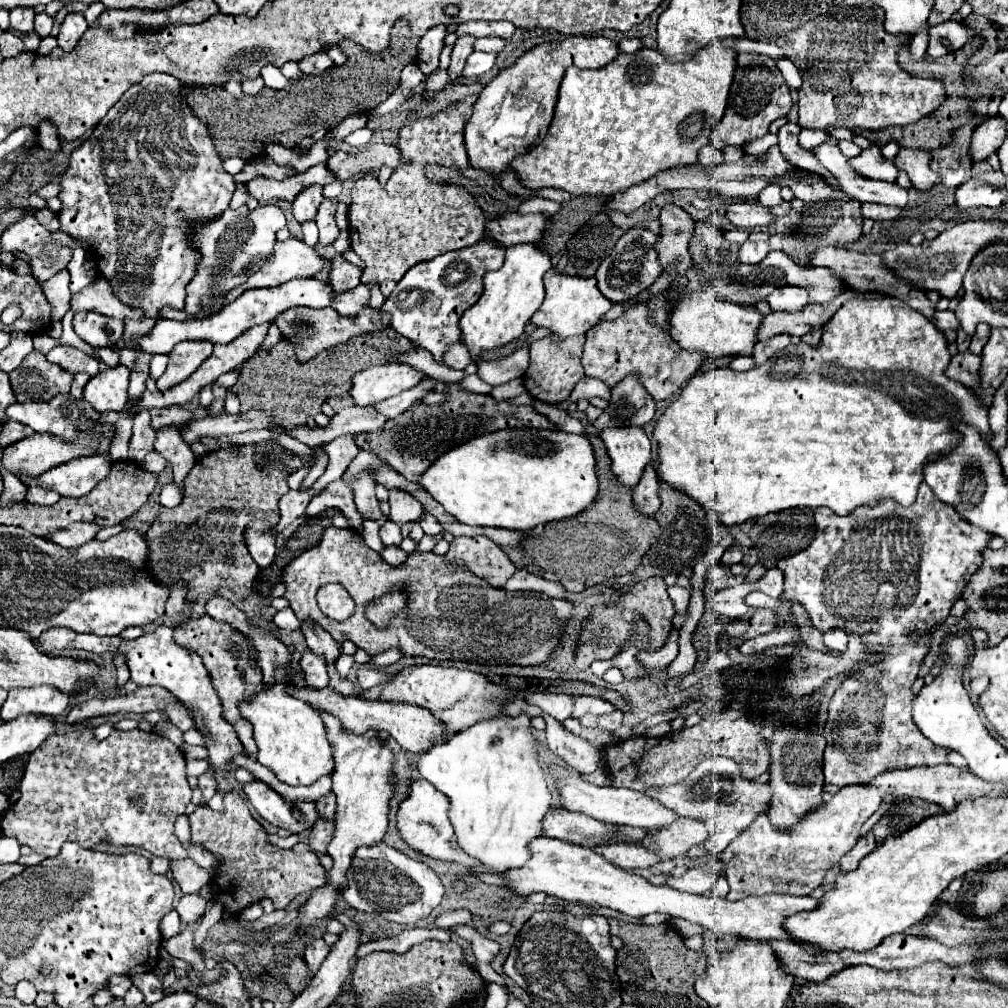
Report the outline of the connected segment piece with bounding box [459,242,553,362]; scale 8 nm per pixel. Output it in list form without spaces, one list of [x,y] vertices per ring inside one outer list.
[[[517,244],[507,248],[505,264],[497,272],[487,272],[483,276],[481,298],[463,314],[461,318],[461,340],[467,344],[475,362],[479,362],[481,350],[493,350],[515,338],[525,330],[529,318],[537,312],[545,298],[543,276],[551,270],[551,256],[537,244]]]

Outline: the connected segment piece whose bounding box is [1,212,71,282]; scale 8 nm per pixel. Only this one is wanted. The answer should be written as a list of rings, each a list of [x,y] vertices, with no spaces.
[[[25,212],[17,222],[7,226],[1,234],[1,252],[25,252],[33,266],[31,274],[45,282],[55,272],[65,268],[71,260],[71,248],[55,244],[51,232],[45,230],[31,212]]]

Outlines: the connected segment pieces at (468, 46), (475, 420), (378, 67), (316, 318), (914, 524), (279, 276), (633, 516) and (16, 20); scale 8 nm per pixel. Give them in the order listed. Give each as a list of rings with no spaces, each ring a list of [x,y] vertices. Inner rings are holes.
[[[463,34],[463,36],[457,38],[455,48],[453,48],[453,54],[451,54],[451,64],[449,64],[451,80],[455,80],[457,76],[461,76],[463,62],[465,62],[467,56],[473,52],[473,42],[475,42],[475,36],[471,36],[471,34]]]
[[[449,384],[445,390],[449,400],[441,406],[419,404],[409,408],[405,414],[387,420],[385,428],[379,432],[363,432],[355,436],[359,448],[375,450],[379,458],[383,458],[393,470],[399,470],[411,482],[419,482],[423,472],[447,450],[469,442],[471,438],[491,434],[505,428],[555,428],[555,424],[539,414],[533,406],[515,406],[509,400],[497,402],[491,394],[475,394],[459,388],[457,384]]]
[[[397,20],[393,30],[397,30],[397,34],[391,36],[389,48],[385,48],[381,54],[369,54],[369,50],[355,46],[355,42],[341,40],[341,50],[347,56],[343,66],[333,66],[333,70],[323,74],[301,74],[299,80],[289,80],[283,90],[263,88],[255,96],[243,94],[241,98],[231,98],[223,86],[209,90],[187,86],[185,92],[195,114],[209,124],[221,158],[241,156],[251,160],[263,154],[245,150],[245,146],[251,144],[263,146],[267,142],[277,142],[293,148],[301,138],[313,136],[321,128],[329,130],[351,114],[367,114],[367,110],[391,94],[399,82],[401,70],[409,64],[417,64],[419,36],[409,30],[405,20]]]
[[[289,308],[289,310],[285,310],[283,314],[277,316],[275,324],[283,332],[283,336],[287,336],[287,338],[297,342],[297,346],[299,346],[299,360],[301,362],[307,362],[319,350],[343,344],[343,342],[351,340],[357,334],[389,328],[387,326],[387,314],[381,314],[379,308],[377,310],[375,308],[367,308],[367,310],[359,312],[357,316],[339,316],[339,312],[331,310],[331,308],[319,308],[319,310],[315,310],[315,308]]]
[[[923,484],[919,488],[919,494],[917,494],[917,502],[913,504],[913,508],[903,508],[891,500],[883,500],[879,502],[877,508],[855,508],[853,512],[849,512],[847,516],[837,516],[835,512],[827,510],[827,508],[817,508],[813,510],[815,512],[815,538],[813,542],[807,546],[807,550],[801,550],[793,556],[785,556],[781,560],[777,560],[777,568],[783,570],[785,574],[785,592],[783,596],[791,602],[799,602],[807,614],[811,614],[811,622],[813,626],[817,626],[819,630],[829,630],[829,628],[845,628],[847,632],[857,632],[861,636],[865,636],[867,644],[871,650],[877,650],[877,646],[881,644],[883,646],[883,660],[877,662],[877,664],[871,664],[871,666],[861,666],[859,670],[853,672],[851,680],[843,686],[837,688],[837,692],[833,694],[831,698],[831,704],[829,704],[829,718],[825,722],[825,728],[823,728],[823,736],[827,740],[827,748],[825,748],[825,756],[823,756],[823,770],[825,770],[825,784],[823,784],[823,792],[835,792],[839,790],[841,786],[847,786],[847,784],[865,784],[869,780],[873,780],[877,774],[881,772],[887,772],[887,770],[897,770],[897,768],[911,768],[911,766],[935,766],[935,764],[945,764],[947,762],[947,756],[949,756],[949,750],[941,748],[941,746],[935,746],[933,742],[929,742],[929,738],[925,738],[919,728],[915,726],[913,718],[911,718],[911,706],[913,706],[913,700],[915,700],[915,694],[911,692],[911,686],[919,674],[919,668],[923,664],[923,658],[927,654],[927,628],[943,622],[947,616],[949,616],[949,610],[951,606],[959,600],[959,594],[963,590],[963,586],[967,584],[967,578],[971,578],[973,570],[977,570],[979,566],[979,550],[983,550],[987,546],[987,540],[991,538],[991,534],[987,534],[985,530],[979,530],[979,528],[973,528],[969,522],[963,522],[959,518],[959,514],[955,514],[955,510],[951,510],[951,506],[943,506],[943,502],[939,502],[935,498],[935,494],[931,494],[931,488],[927,484]],[[911,630],[921,630],[925,632],[917,642],[909,642],[907,640],[907,634]]]
[[[289,238],[289,242],[277,242],[271,262],[263,264],[245,284],[231,290],[227,302],[233,302],[249,288],[275,288],[295,278],[315,278],[325,266],[331,266],[331,262],[303,240]]]
[[[587,434],[587,438],[595,446],[597,470],[601,480],[599,498],[595,500],[595,506],[575,518],[541,524],[529,530],[515,550],[507,548],[507,554],[517,568],[525,568],[547,580],[557,580],[569,592],[583,592],[607,578],[633,572],[645,556],[645,550],[649,550],[661,536],[659,522],[653,516],[643,516],[635,508],[631,498],[633,490],[623,486],[611,472],[611,458],[603,446],[603,440],[595,434]],[[621,552],[625,566],[617,568],[617,554]]]
[[[13,8],[11,10],[11,28],[17,32],[33,32],[35,10],[33,8]]]

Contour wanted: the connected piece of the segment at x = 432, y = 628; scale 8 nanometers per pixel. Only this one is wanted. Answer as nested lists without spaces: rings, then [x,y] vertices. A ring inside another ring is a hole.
[[[329,526],[323,532],[323,538],[315,548],[305,550],[285,566],[283,582],[287,586],[285,598],[291,602],[299,620],[311,618],[319,622],[335,640],[341,642],[349,638],[369,656],[397,648],[403,658],[427,656],[435,660],[461,660],[487,666],[535,666],[547,662],[555,654],[559,648],[561,624],[569,622],[575,608],[567,600],[549,598],[541,592],[507,592],[493,588],[463,568],[447,566],[443,556],[433,552],[413,552],[405,564],[389,566],[375,550],[365,546],[355,530],[341,530],[335,526]],[[329,582],[343,584],[357,604],[347,622],[327,618],[317,606],[317,590]],[[391,586],[407,586],[411,602],[407,602],[407,612],[399,614],[387,630],[377,630],[365,618],[363,606],[371,598],[379,598],[379,594],[391,590]]]

